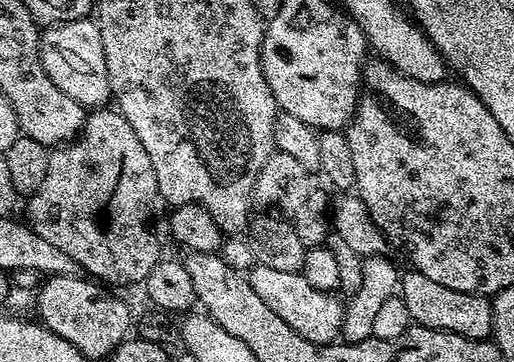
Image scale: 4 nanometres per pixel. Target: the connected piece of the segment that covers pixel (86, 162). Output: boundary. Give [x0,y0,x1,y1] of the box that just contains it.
[27,107,162,286]

